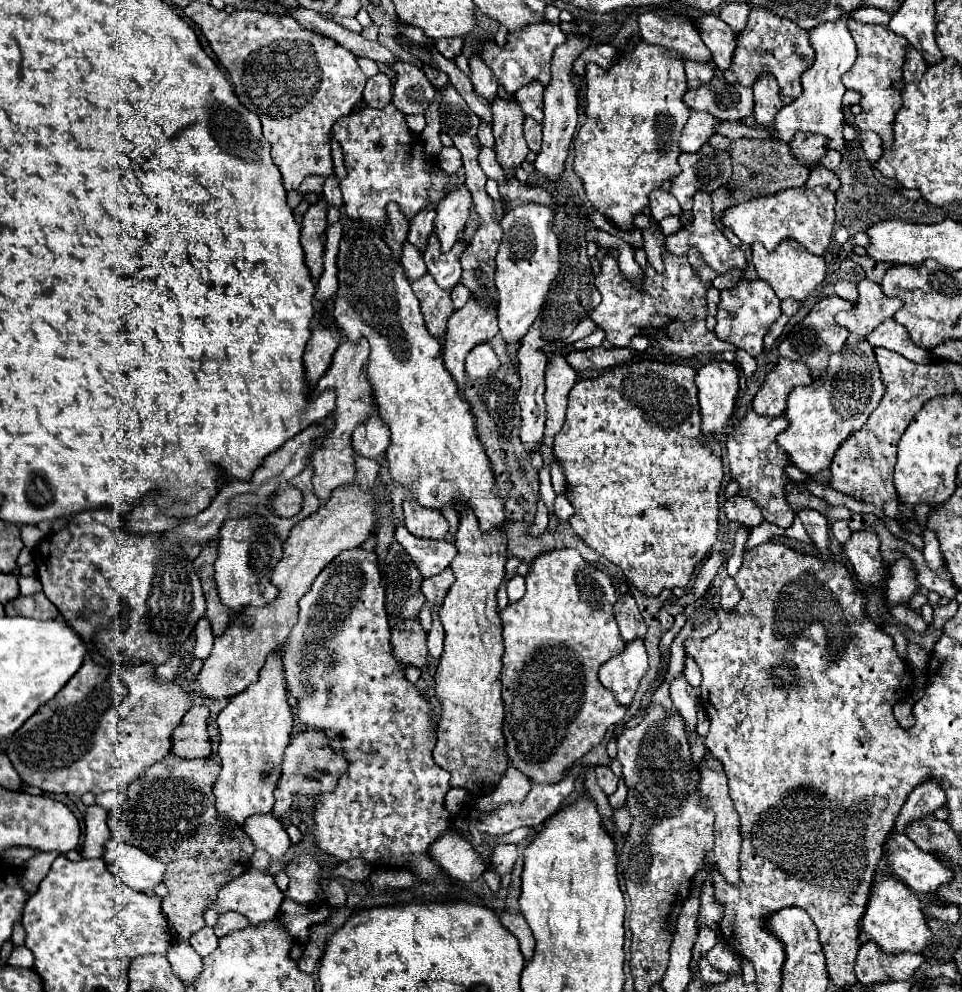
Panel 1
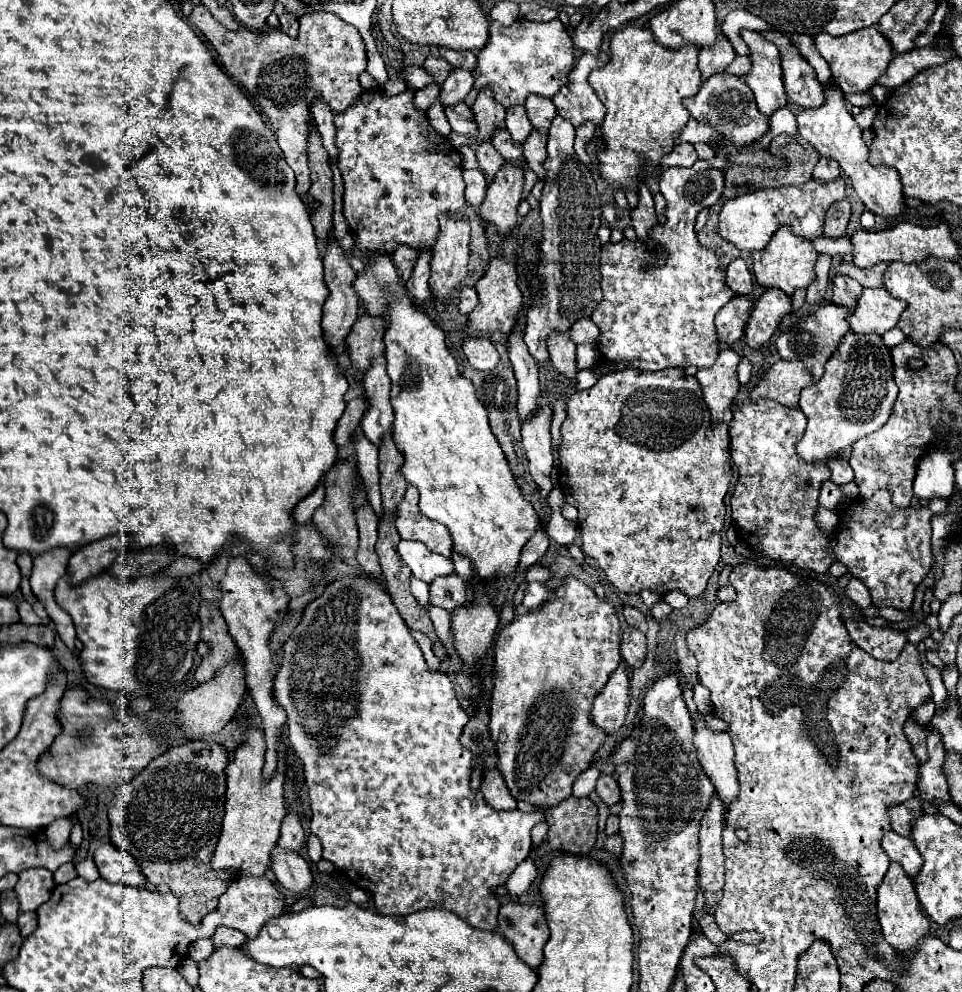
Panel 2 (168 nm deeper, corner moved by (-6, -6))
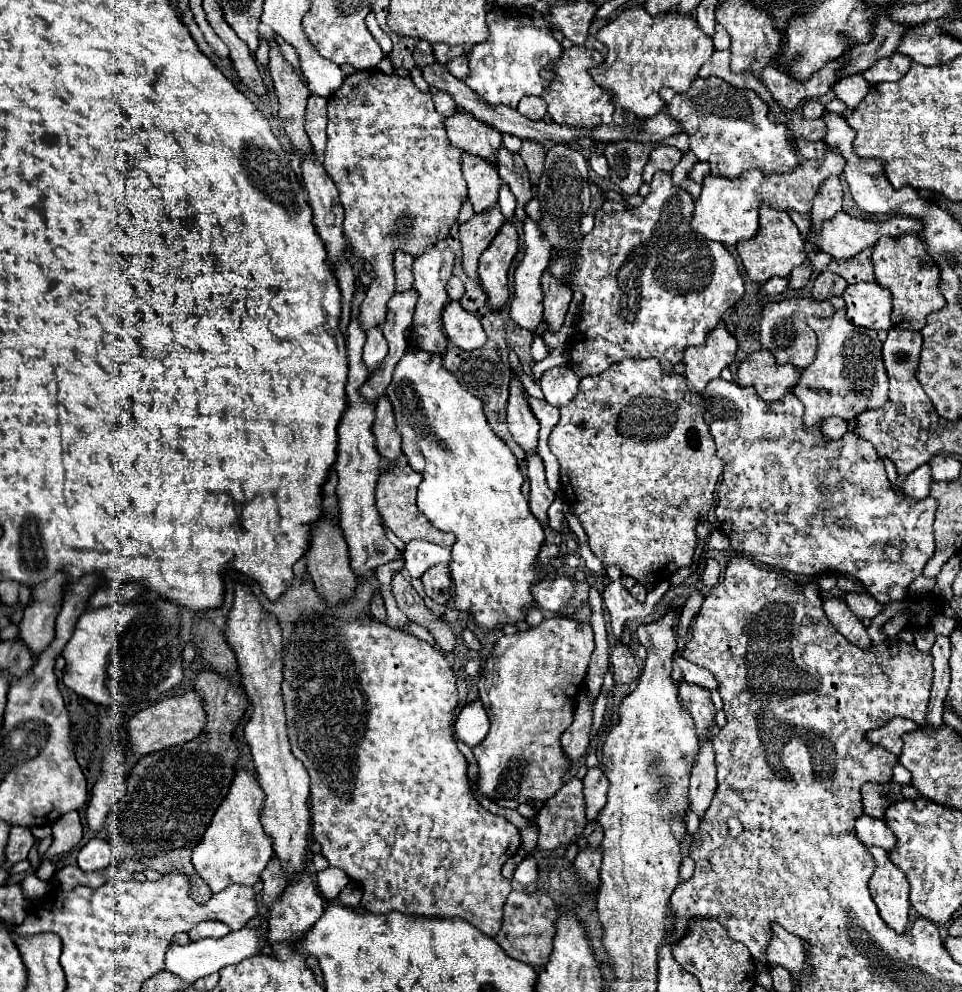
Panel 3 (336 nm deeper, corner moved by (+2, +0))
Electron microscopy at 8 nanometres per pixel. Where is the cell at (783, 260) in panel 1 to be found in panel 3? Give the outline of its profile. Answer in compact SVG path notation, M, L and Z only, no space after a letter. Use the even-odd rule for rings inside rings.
M762 203L758 211L760 211L760 229L758 229L756 237L752 237L748 241L740 241L736 245L742 265L748 273L748 277L756 283L764 283L770 277L790 277L790 271L806 261L804 239L802 239L798 227L792 223L788 213L772 209L768 203Z

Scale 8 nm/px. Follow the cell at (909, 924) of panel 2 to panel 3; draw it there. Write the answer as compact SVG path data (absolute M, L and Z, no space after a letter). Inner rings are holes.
M866 847L876 861L874 875L870 877L870 895L880 911L880 917L896 933L904 933L910 911L910 885L904 873L888 861L888 853L880 847Z

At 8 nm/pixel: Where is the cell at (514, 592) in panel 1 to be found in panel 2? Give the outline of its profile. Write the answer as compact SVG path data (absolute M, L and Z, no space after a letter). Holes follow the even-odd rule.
M534 581L534 583L528 583L522 605L524 605L526 609L534 609L534 607L540 607L546 599L548 599L548 589L546 589L542 583L536 583L536 581Z

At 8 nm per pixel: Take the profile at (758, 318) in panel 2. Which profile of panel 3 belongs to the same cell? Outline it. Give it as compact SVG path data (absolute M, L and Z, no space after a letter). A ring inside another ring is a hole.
M768 279L768 281L762 285L760 293L762 293L762 295L776 297L776 295L782 295L782 293L786 291L786 287L788 287L788 279Z

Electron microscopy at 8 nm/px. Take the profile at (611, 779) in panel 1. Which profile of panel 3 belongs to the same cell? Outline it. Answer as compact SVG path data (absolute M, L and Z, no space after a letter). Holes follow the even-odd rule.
M600 767L588 769L584 777L584 801L588 823L594 821L600 809L606 805L606 791L608 791L608 779L604 777L604 771Z

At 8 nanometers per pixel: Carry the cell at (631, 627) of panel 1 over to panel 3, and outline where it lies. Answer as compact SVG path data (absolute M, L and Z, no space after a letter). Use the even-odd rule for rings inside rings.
M616 643L616 645L612 647L610 663L612 663L616 687L630 685L630 683L634 683L634 681L638 679L638 675L640 675L640 667L636 665L636 657L634 657L634 653L630 651L630 647L626 647L624 643Z

